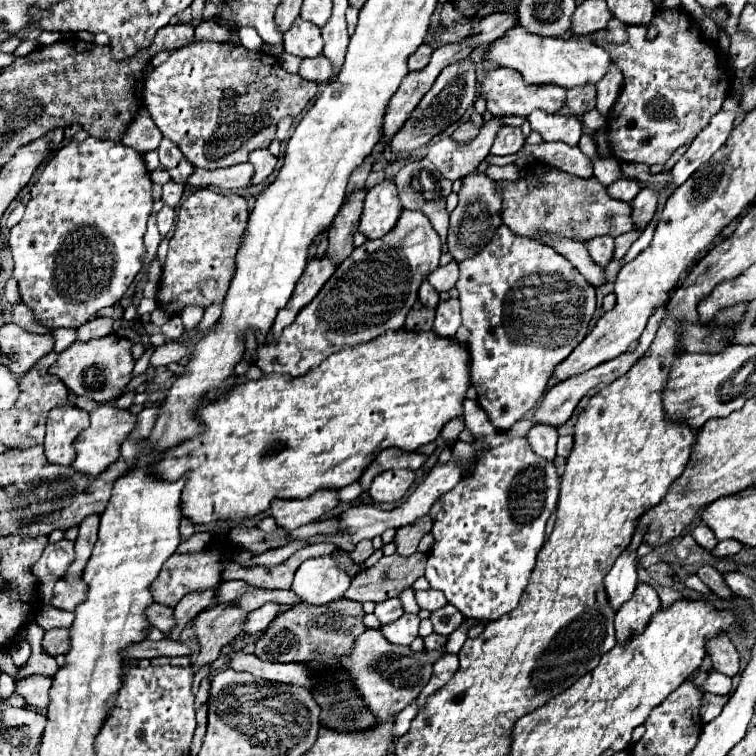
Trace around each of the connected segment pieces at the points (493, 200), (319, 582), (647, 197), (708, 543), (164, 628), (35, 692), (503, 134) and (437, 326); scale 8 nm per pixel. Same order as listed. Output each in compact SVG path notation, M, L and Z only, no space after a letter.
M473 172L463 178L463 186L459 190L459 204L451 212L451 226L449 226L449 252L457 262L477 254L495 234L501 224L501 194L497 192L497 182L493 182L485 172Z
M321 556L305 560L295 572L291 590L301 596L305 604L327 604L343 598L351 584L347 570L339 566L333 556Z
M643 188L637 194L635 202L631 202L631 206L635 210L635 226L637 228L645 228L651 222L653 214L657 210L657 204L659 204L659 192L655 188Z
M699 524L697 528L693 528L693 530L691 530L691 536L693 536L695 542L697 542L701 548L705 548L705 550L711 550L711 548L717 544L715 534L713 534L711 528L705 526L705 524Z
M151 604L151 608L147 608L147 618L163 634L169 634L177 624L173 618L173 608L163 606L163 604Z
M29 676L25 680L19 680L15 690L21 694L29 706L35 708L45 708L49 702L49 688L51 688L51 678L47 676Z
M501 126L495 144L491 148L493 156L507 156L507 154L517 154L519 148L525 144L525 138L521 134L521 128L511 128L511 126Z
M451 298L447 302L441 302L437 308L437 316L433 322L433 332L439 338L451 338L455 336L457 328L461 326L461 314L459 314L459 300Z

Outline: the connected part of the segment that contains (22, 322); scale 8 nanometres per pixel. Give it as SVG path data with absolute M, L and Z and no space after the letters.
M17 304L11 308L11 320L17 324L17 326L23 326L35 334L53 334L53 328L45 326L45 324L39 324L33 316L33 312L25 306L25 304Z

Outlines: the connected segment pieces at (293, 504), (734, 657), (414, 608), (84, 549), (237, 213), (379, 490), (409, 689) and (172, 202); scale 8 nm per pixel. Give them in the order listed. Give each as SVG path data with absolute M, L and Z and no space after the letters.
M317 490L311 498L303 500L275 500L271 504L271 516L285 530L295 530L309 522L317 522L321 516L339 506L337 490Z
M719 634L719 638L711 638L707 642L707 654L711 656L713 668L727 676L735 676L739 672L739 654L727 634Z
M405 590L399 598L401 598L401 602L403 602L405 612L411 612L411 614L417 614L417 612L419 612L419 606L417 606L417 602L415 602L413 590Z
M89 516L85 522L79 526L79 536L75 540L75 560L69 566L67 574L63 576L69 582L75 582L81 578L83 568L91 556L91 550L97 542L97 532L99 532L99 516Z
M199 188L183 202L157 292L159 306L167 314L175 316L189 304L207 308L209 304L223 302L235 274L235 254L243 242L247 220L247 200L237 194L217 194L209 188Z
M387 470L373 480L369 496L373 498L373 502L379 504L393 504L407 494L413 482L415 482L413 470Z
M367 628L363 636L359 636L355 650L351 656L343 658L343 662L357 684L357 690L363 694L363 702L367 702L371 712L375 712L375 716L381 720L399 714L407 704L411 704L433 676L433 660L429 660L425 652L417 654L409 646L391 644L387 638L383 638L381 630L373 628Z
M169 180L165 186L163 186L163 204L169 204L169 206L177 206L181 196L183 196L183 190L185 190L185 184L177 184L173 180Z

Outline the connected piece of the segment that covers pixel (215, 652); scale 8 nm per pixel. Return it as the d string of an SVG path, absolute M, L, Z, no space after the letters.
M233 602L215 604L211 610L203 610L193 622L193 628L201 642L201 652L191 664L191 672L197 674L203 666L209 666L217 660L221 650L241 634L245 618L249 612L241 610Z

